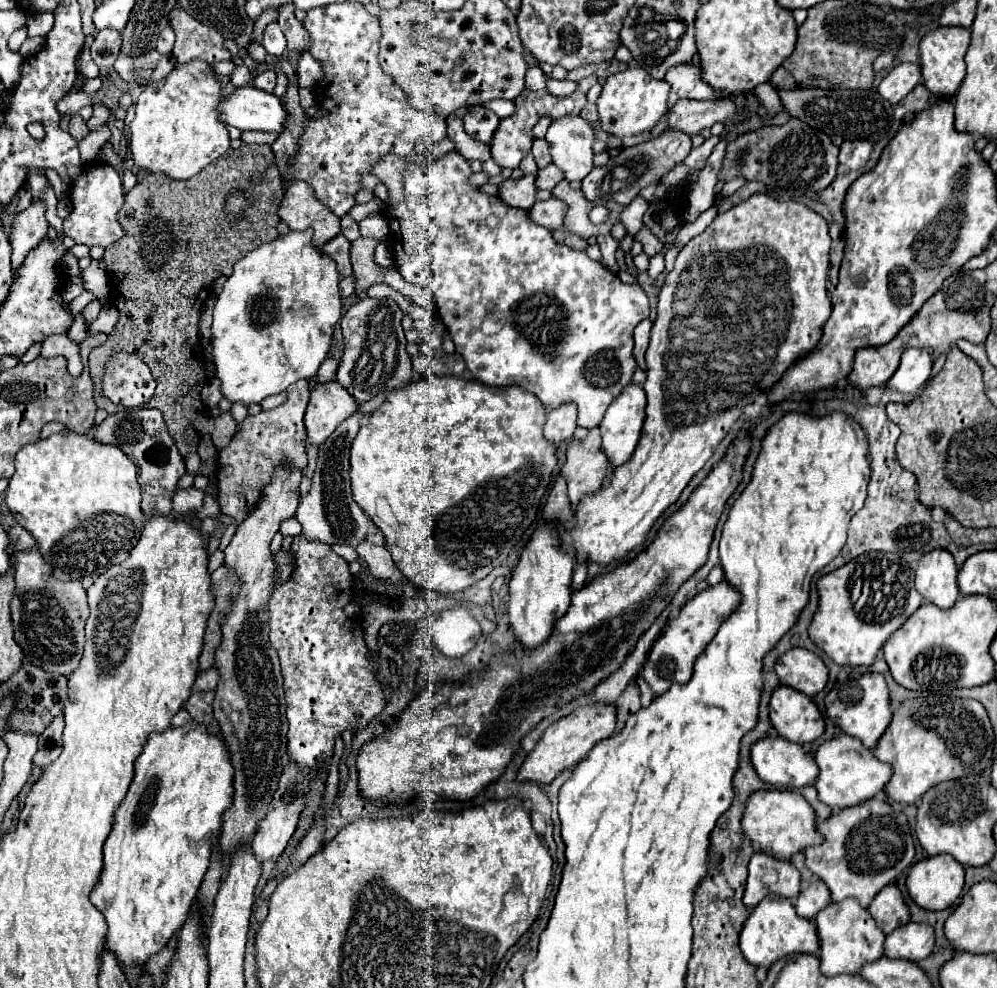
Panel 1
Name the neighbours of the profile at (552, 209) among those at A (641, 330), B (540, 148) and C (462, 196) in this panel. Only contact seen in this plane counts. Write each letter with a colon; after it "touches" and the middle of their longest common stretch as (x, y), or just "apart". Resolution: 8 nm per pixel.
A: apart
B: apart
C: touches (538, 223)

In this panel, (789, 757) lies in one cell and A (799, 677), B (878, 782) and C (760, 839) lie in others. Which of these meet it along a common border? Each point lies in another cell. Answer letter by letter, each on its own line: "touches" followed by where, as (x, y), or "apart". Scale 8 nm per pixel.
A: apart
B: touches (817, 767)
C: touches (785, 788)

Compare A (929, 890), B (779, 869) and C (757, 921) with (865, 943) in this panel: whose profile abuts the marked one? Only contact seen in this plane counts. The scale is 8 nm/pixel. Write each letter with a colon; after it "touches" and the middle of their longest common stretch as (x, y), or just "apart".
A: apart
B: apart
C: touches (817, 936)

